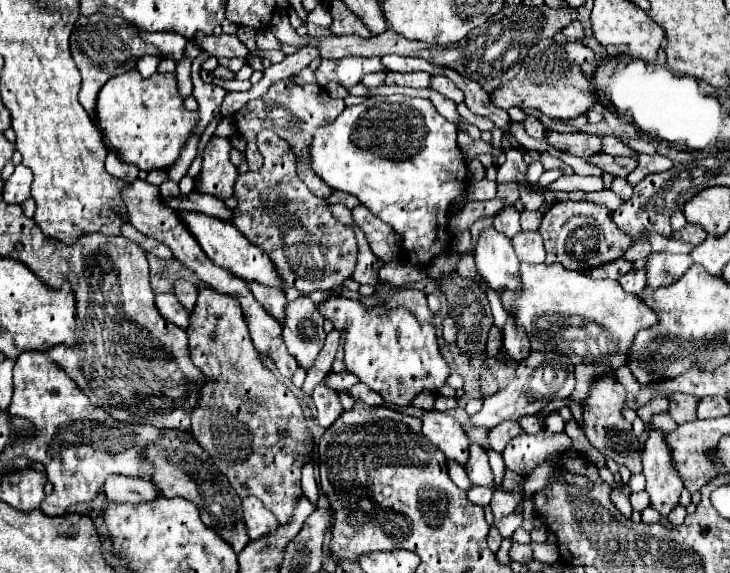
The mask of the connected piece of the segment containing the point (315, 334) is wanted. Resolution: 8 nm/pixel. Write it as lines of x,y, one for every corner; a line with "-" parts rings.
299,297
287,305
283,341
301,367
309,369
315,365
325,337
323,315
319,315
317,305
309,297

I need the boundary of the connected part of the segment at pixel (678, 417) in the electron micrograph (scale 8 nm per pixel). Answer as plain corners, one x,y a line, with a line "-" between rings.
673,393
669,415
675,419
675,423
695,421
697,419
697,403
699,403
699,399
695,399
695,395

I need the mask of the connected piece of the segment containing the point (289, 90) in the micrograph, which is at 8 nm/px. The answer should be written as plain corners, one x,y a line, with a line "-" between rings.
289,79
273,83
273,85
269,87
269,91
267,91
261,99
249,101
249,103
235,115
235,121
237,121
237,125
239,125
241,135
247,137
245,157
247,157
249,169
255,171
255,169
259,169
259,167
263,165
261,153
257,151
257,145
255,145
255,137
257,137
257,133
259,133
261,129
271,129
271,131
275,131
279,137
283,137
285,141
289,141
291,147
295,149
297,161
299,161
299,163
297,163
297,173
299,173
301,181
305,181
305,185
307,185
317,197
323,197
323,199
331,197
331,195
335,193
335,189
327,187
327,185
315,175
315,171
311,171
311,161
309,161
309,159
311,159
311,157
309,157
311,153
309,153
309,149
311,149
311,135
313,135
319,127
335,121
337,115
339,115
343,109
345,109
345,103
339,101
339,99
329,97
329,93
327,93
321,85
301,85
301,87
299,87
299,85
293,85

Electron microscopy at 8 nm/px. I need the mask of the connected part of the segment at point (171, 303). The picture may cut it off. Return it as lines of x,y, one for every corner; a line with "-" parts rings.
155,293
155,305
165,319
179,325
181,329
187,329
189,313
181,307
181,303
177,301
177,297
173,293

